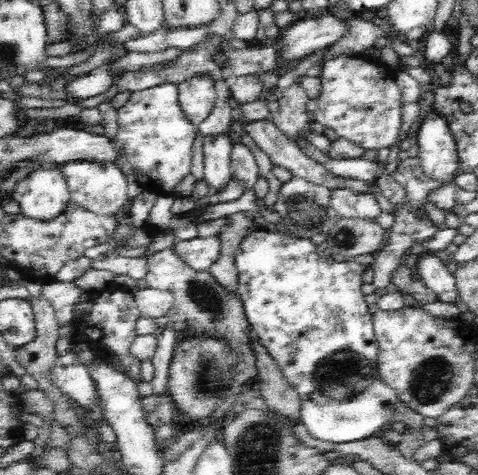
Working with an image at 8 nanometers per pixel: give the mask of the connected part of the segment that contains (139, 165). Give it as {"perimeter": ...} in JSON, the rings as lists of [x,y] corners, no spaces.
{"perimeter":[[[162,84],[150,90],[133,92],[130,99],[117,110],[115,140],[132,164],[136,180],[157,197],[173,195],[174,188],[190,174],[192,143],[198,130],[184,116],[178,103],[174,84]]]}

